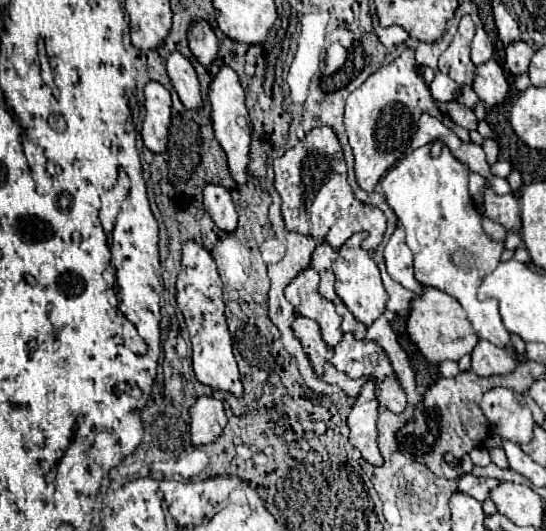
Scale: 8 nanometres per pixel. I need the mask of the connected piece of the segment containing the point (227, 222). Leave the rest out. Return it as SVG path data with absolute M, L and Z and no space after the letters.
M208 184L204 188L204 208L210 212L214 224L224 232L234 232L238 214L232 202L232 196L226 188Z

